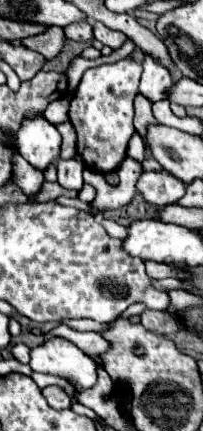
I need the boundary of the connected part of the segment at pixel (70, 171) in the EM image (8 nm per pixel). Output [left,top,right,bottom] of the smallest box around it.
[56,159,84,191]

